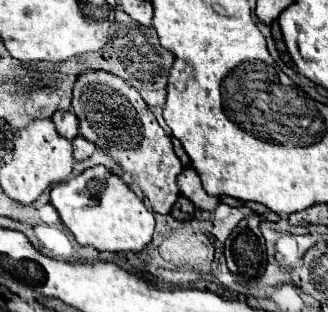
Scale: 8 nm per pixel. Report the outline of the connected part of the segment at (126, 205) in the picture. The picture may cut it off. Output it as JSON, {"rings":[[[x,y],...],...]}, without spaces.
{"rings":[[[103,165],[85,169],[81,175],[55,185],[51,189],[51,203],[75,241],[99,251],[141,251],[151,241],[155,229],[153,213],[147,211],[143,201],[119,175]]]}

